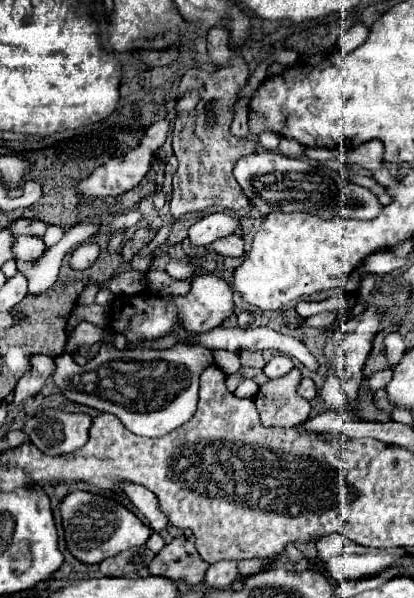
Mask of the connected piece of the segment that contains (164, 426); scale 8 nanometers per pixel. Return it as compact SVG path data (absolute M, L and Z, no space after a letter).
M103 342L99 354L85 366L75 364L69 354L57 356L51 378L69 402L115 414L133 434L155 438L191 420L197 406L199 376L213 364L213 350L205 346L175 344L163 350L143 346L117 350Z

